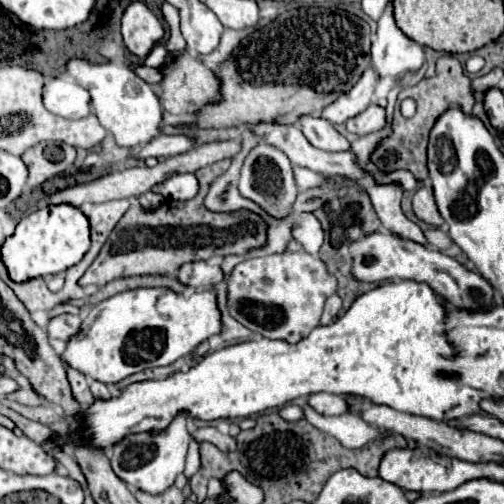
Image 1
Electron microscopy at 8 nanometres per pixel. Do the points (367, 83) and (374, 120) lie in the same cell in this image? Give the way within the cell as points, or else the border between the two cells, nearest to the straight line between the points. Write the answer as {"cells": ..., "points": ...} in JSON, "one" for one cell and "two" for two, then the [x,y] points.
{"cells":"two","points":[[343,125],[345,121],[357,116],[375,101]]}

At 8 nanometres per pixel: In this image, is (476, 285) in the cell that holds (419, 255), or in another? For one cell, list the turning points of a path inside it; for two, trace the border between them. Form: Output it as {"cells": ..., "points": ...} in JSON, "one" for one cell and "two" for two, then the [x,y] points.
{"cells":"one","points":[[438,261]]}

